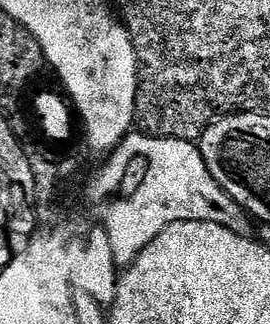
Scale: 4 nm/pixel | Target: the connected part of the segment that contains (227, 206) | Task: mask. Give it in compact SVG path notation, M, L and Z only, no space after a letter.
M139 132L129 133L116 146L116 149L107 155L108 163L100 169L100 198L94 204L98 216L102 216L104 233L110 240L112 259L117 267L127 268L132 261L143 252L170 224L179 222L209 222L222 224L230 228L230 232L245 236L253 233L253 219L247 210L235 202L210 176L210 168L206 168L206 160L202 156L196 142L174 140L173 138L152 138L148 134Z

